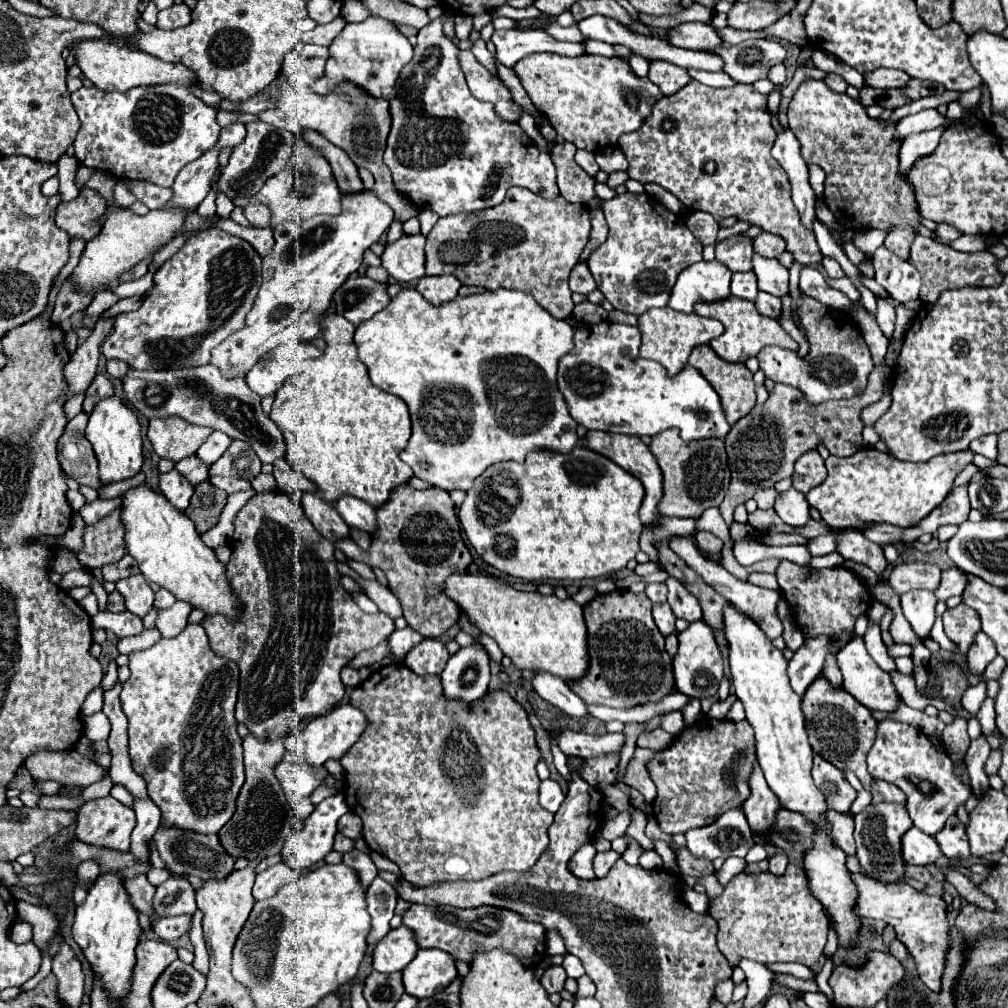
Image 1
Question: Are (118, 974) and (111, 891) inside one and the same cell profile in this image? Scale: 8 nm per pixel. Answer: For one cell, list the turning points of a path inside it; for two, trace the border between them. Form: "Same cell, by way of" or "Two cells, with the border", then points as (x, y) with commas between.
Same cell, by way of (109, 959), (109, 947)

